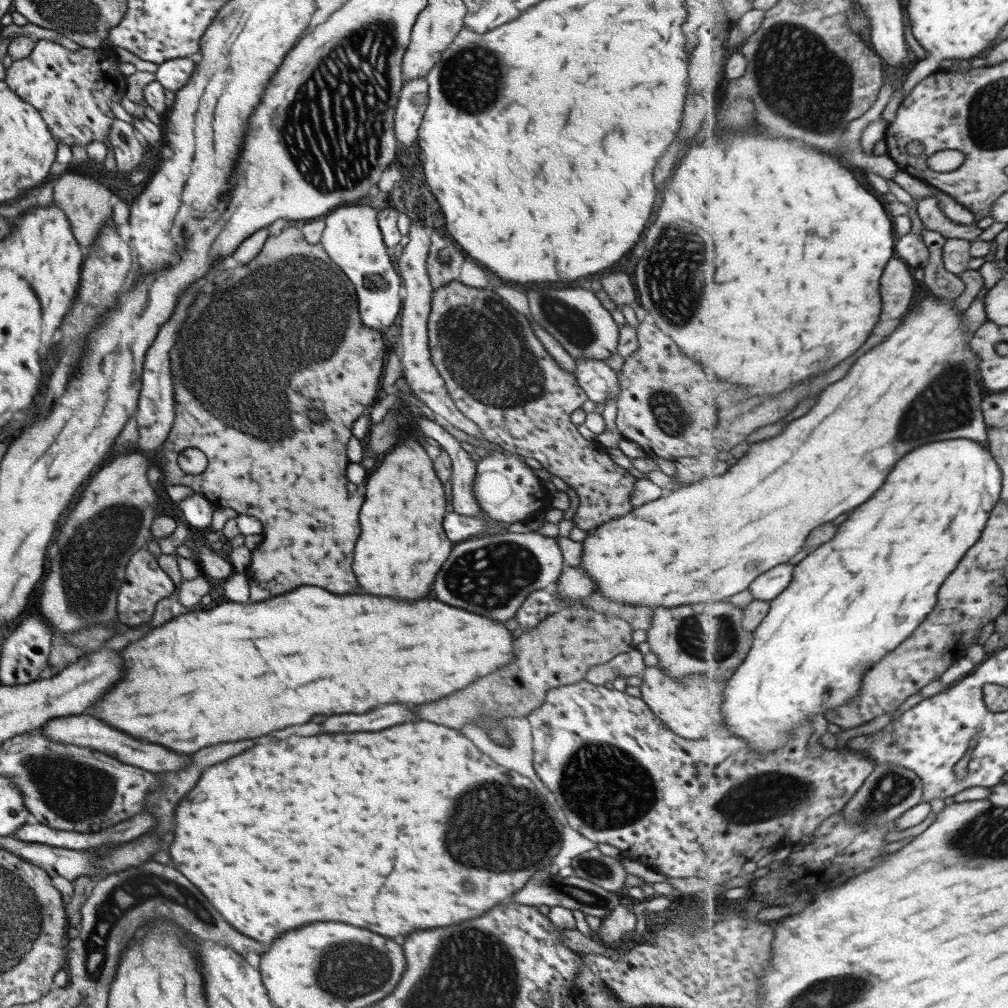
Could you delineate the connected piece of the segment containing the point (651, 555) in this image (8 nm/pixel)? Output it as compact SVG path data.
M935 293L922 299L924 300L922 304L916 310L909 311L908 316L901 319L901 323L889 335L890 338L884 344L874 348L870 354L862 356L856 362L854 370L850 370L850 374L844 380L836 382L836 386L830 386L822 394L820 402L814 404L807 413L808 416L804 415L804 418L799 417L790 422L782 436L772 437L770 440L766 439L745 447L746 454L738 461L728 462L716 477L709 475L690 485L673 488L671 491L664 493L662 497L633 507L628 514L610 519L602 525L594 527L594 530L587 531L588 536L582 540L582 564L580 564L580 568L592 578L592 582L598 584L598 592L612 602L653 608L728 601L730 598L736 597L737 594L750 589L750 586L762 574L766 574L766 572L777 568L781 564L791 562L797 554L800 554L806 548L809 542L808 536L812 534L812 530L816 530L818 526L822 526L826 522L832 522L832 520L840 518L846 512L852 512L854 508L858 508L862 504L866 504L886 484L886 480L888 480L890 472L896 468L896 464L906 454L910 454L912 450L922 448L922 446L932 444L932 442L958 438L978 440L978 442L982 442L986 449L991 450L990 431L983 408L986 396L982 392L984 390L982 372L980 372L982 370L982 360L972 348L971 335L966 332L968 328L964 324L964 312L958 314L958 310L954 308L954 300L942 298Z

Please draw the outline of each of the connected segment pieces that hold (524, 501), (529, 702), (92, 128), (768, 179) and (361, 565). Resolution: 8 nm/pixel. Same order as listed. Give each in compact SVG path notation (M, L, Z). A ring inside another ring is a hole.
M492 450L488 456L480 458L477 462L473 491L478 505L488 513L488 517L508 524L524 521L548 509L549 495L542 488L538 476L532 473L521 457L509 452Z
M566 607L514 639L513 661L508 666L478 678L466 690L450 694L438 704L420 704L418 712L422 720L448 728L486 716L499 718L508 711L515 717L527 717L542 706L548 690L577 684L588 674L590 665L606 664L618 654L635 650L632 632L632 625L616 615L604 615L588 607Z
M42 38L35 41L34 50L22 60L13 60L6 70L6 84L14 94L18 94L24 102L28 102L40 112L52 136L57 142L68 146L87 146L90 142L103 143L110 136L110 128L114 122L114 111L110 104L119 104L120 96L126 92L126 76L120 71L120 61L113 49L98 47L89 49L82 47L78 51L66 49L53 40Z
M766 130L762 134L760 132L758 134L738 133L719 135L719 137L707 134L704 138L692 137L690 139L678 168L673 169L671 178L666 182L663 191L664 200L660 204L660 210L656 212L656 220L646 230L644 256L636 264L636 272L634 272L636 274L637 305L646 309L653 316L654 324L662 332L670 335L671 339L674 339L686 357L694 359L700 366L704 364L704 370L708 374L714 374L714 370L718 370L718 376L736 380L738 384L744 384L754 394L774 394L774 388L776 392L784 392L814 374L832 370L846 358L854 356L868 342L882 314L882 292L880 292L882 284L880 282L882 282L888 262L896 256L896 228L894 228L894 220L890 218L884 202L878 200L878 196L874 196L858 180L858 176L850 168L846 168L840 160L820 152L818 148L800 146L800 142L776 136L772 130ZM678 220L688 220L696 224L698 228L702 228L704 232L708 232L708 260L714 260L714 232L716 232L716 260L718 260L716 284L714 284L714 272L708 272L708 276L704 276L704 272L698 272L698 268L704 266L702 264L704 262L704 240L698 234L690 232L692 230L690 226L688 230L686 226L684 228L670 226L670 224L676 224Z
M412 438L402 440L380 466L382 468L376 468L364 485L366 494L359 512L361 530L352 570L366 594L388 596L402 602L408 602L406 598L426 598L453 546L442 530L446 514L444 488L424 448Z

